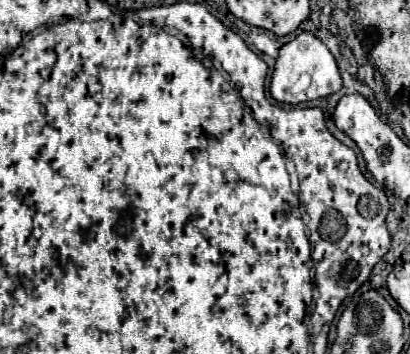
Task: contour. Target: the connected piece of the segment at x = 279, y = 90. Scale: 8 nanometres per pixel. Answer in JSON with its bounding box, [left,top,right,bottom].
[271,33,341,103]

